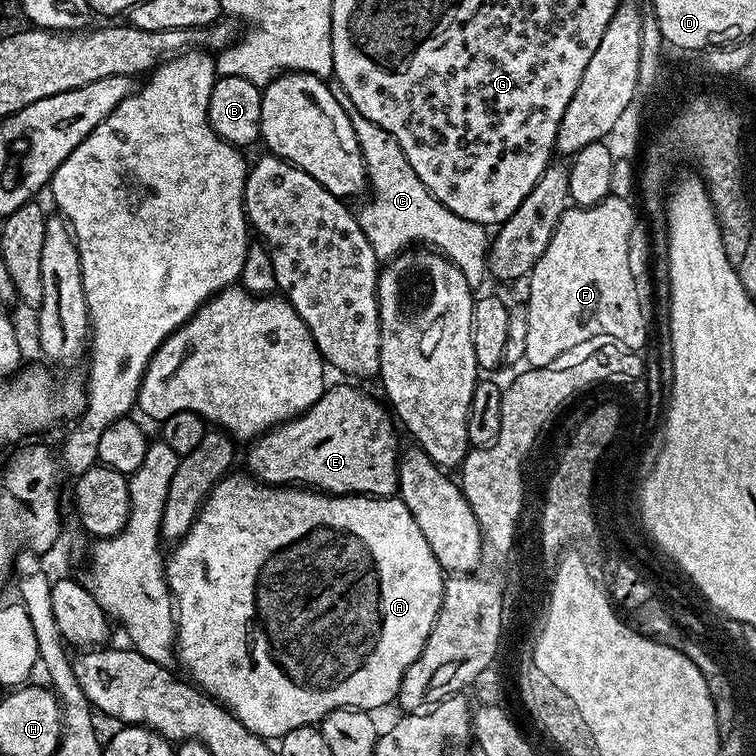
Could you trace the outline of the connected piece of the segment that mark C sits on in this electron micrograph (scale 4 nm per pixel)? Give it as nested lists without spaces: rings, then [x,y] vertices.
[[[333,87],[332,93],[334,98],[338,98],[342,110],[349,112],[348,117],[354,126],[358,146],[362,150],[366,182],[370,190],[372,186],[372,204],[362,205],[360,212],[358,208],[358,219],[362,234],[366,234],[370,246],[374,246],[376,257],[391,258],[417,242],[427,242],[443,250],[444,254],[459,266],[469,288],[479,289],[478,286],[486,280],[490,243],[489,233],[484,233],[487,232],[485,225],[470,222],[469,219],[454,214],[442,202],[438,202],[418,178],[418,174],[414,174],[402,146],[398,146],[396,139],[386,130],[382,130],[382,126],[370,122],[370,118],[353,110],[350,98],[343,88]]]

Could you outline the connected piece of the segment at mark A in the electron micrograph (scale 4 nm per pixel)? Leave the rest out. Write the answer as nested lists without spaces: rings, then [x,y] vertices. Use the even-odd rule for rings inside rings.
[[[225,474],[221,476],[220,480],[212,485],[212,491],[204,497],[204,502],[201,504],[199,512],[196,513],[196,520],[188,528],[188,533],[185,536],[179,537],[177,544],[180,545],[173,550],[172,557],[168,560],[168,565],[165,568],[163,565],[162,568],[162,576],[164,572],[165,578],[168,579],[168,588],[172,591],[173,598],[180,603],[180,621],[175,621],[174,632],[178,640],[180,636],[180,664],[189,672],[187,675],[190,677],[191,683],[223,704],[235,716],[238,722],[242,722],[242,726],[246,726],[246,730],[250,730],[255,736],[263,736],[265,738],[279,738],[285,736],[287,732],[295,728],[319,725],[326,714],[330,714],[339,708],[377,710],[376,708],[390,703],[391,700],[393,703],[399,697],[400,683],[406,674],[406,670],[424,653],[424,644],[428,641],[428,636],[432,633],[433,628],[436,627],[436,616],[440,613],[441,606],[444,605],[446,573],[441,568],[438,558],[434,554],[434,550],[430,550],[430,542],[426,540],[422,534],[422,530],[418,528],[418,522],[414,520],[414,514],[404,505],[403,500],[393,498],[392,496],[329,494],[323,490],[313,490],[308,486],[277,486],[267,482],[261,482],[251,475],[249,475],[250,477],[232,475]]]

